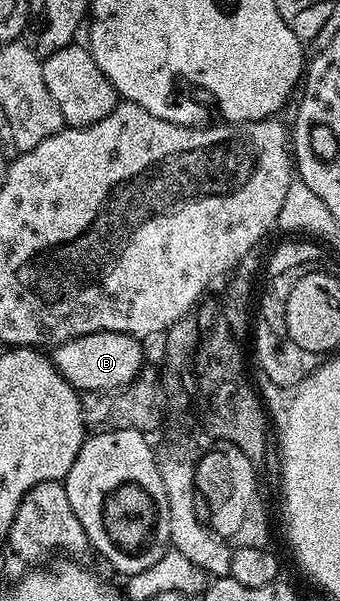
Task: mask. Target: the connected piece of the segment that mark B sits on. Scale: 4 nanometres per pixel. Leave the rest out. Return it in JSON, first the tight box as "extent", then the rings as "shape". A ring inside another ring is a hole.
{"extent":[50,331,145,393],"shape":[[[101,331],[93,335],[81,335],[77,339],[69,339],[63,345],[54,346],[50,358],[59,374],[77,391],[107,393],[110,389],[120,389],[139,376],[145,365],[143,349],[139,345],[142,345],[140,338]]]}

